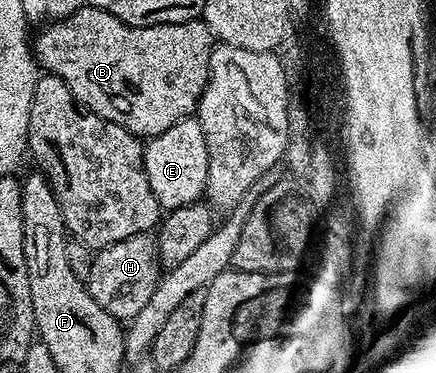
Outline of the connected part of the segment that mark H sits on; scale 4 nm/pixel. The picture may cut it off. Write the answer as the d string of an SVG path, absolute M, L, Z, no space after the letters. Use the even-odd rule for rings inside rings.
M154 235L130 236L121 242L113 242L108 248L100 248L94 253L92 270L85 281L87 292L114 320L129 322L141 314L145 302L153 294L161 275L157 263L157 240Z

